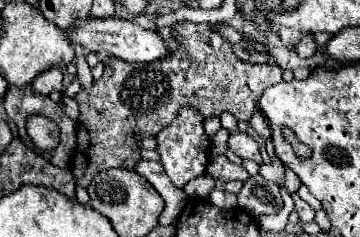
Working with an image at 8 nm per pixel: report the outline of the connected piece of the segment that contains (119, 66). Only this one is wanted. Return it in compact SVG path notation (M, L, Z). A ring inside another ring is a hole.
M179 21L171 27L179 49L171 51L171 55L135 65L113 57L105 65L101 79L97 79L91 89L75 95L81 115L71 171L77 185L87 187L95 173L103 169L133 169L135 161L141 159L139 143L133 133L141 131L143 137L155 137L163 125L171 123L171 117L175 117L183 105L199 109L203 117L231 111L243 121L249 121L251 115L259 111L259 99L265 87L279 83L283 73L269 63L251 65L241 61L233 53L233 45L215 31L219 27L221 23Z

